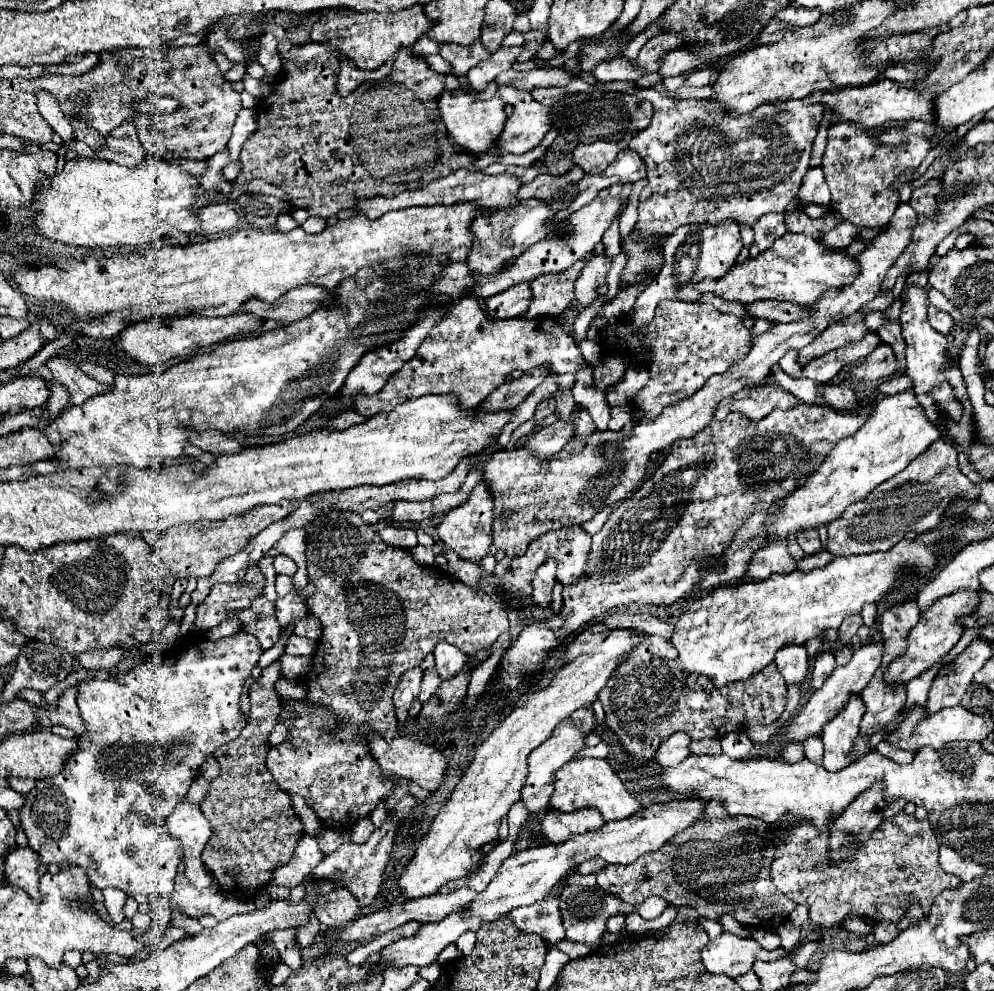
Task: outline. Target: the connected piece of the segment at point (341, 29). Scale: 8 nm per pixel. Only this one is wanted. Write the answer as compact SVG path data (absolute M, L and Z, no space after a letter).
M422 5L408 7L396 13L374 13L374 11L352 11L352 9L326 9L322 17L312 25L310 39L338 49L342 55L350 57L360 69L376 69L386 59L390 59L400 45L412 47L412 43L432 27L432 21L424 15Z

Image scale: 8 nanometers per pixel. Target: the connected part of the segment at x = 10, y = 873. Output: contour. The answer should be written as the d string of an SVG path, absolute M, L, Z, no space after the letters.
M18 847L4 861L4 877L12 885L18 885L24 891L28 891L28 894L34 900L41 901L41 894L38 887L40 876L38 871L36 871L38 865L40 865L38 855L32 853L32 849Z

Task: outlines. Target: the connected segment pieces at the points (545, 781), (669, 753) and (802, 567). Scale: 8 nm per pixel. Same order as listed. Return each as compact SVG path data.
M588 707L588 711L576 711L576 715L570 715L568 719L564 719L564 723L560 723L560 727L556 727L556 731L548 739L548 743L540 745L536 751L530 753L528 775L520 789L520 803L530 813L538 813L550 803L550 797L554 793L554 781L556 781L554 773L584 747L584 735L588 735L588 731L592 731L592 727L594 727L594 711L590 707Z
M672 733L668 739L664 739L658 749L656 749L656 761L660 765L676 765L680 763L680 759L684 759L684 755L688 755L688 745L690 745L690 737L684 733Z
M822 551L816 553L816 557L806 557L804 563L798 563L796 569L798 571L812 571L816 567L822 567L822 565L828 565L828 563L822 563Z

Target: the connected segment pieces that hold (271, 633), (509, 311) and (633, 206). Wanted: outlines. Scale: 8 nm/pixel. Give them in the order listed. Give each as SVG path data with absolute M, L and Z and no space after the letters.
M264 601L264 607L260 609L242 609L242 611L230 611L228 619L240 619L240 629L244 633L254 635L262 649L268 649L276 643L280 635L280 625L274 615L274 605L270 601Z
M518 283L516 287L510 287L498 295L492 295L486 299L488 315L492 319L510 319L524 315L528 311L532 293L528 283Z
M647 177L637 181L632 185L628 203L619 219L619 229L622 238L628 236L629 232L633 230L638 219L637 207L639 202L639 191L641 191L646 186L646 183L648 183Z

